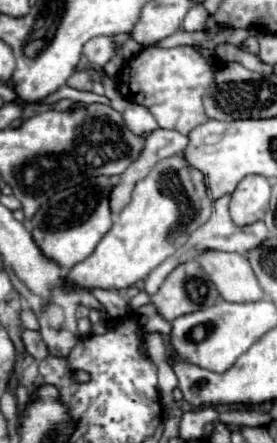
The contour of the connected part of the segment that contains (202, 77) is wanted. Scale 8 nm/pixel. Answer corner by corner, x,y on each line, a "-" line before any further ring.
176,46
170,50
144,48
140,54
126,62
126,80
122,70
120,92
126,100
146,106
158,120
160,128
170,128
188,134
192,128
208,120
202,106
202,94
212,84
212,80
214,64
204,60
190,46

